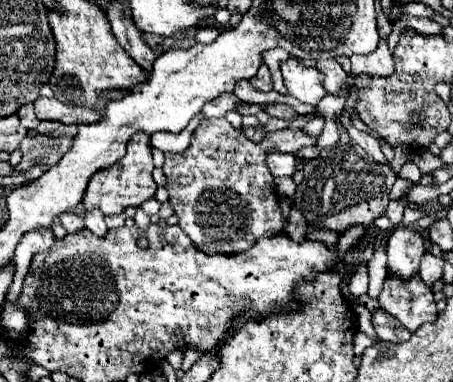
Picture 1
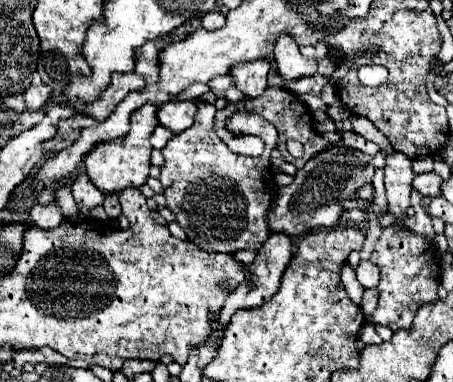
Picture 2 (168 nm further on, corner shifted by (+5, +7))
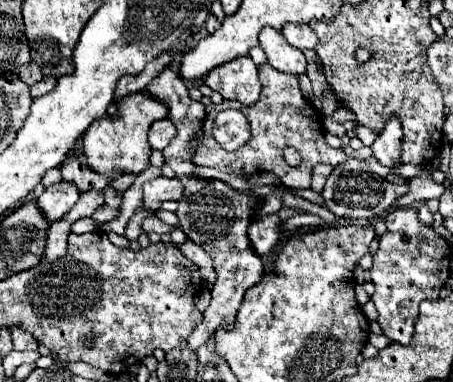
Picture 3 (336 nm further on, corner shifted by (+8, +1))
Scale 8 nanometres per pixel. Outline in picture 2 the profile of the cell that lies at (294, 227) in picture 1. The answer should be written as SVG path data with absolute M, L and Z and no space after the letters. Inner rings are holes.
M275 232L275 234L271 234L271 236L267 238L267 242L265 242L263 248L259 250L255 262L249 266L253 286L241 284L237 290L233 290L233 292L229 294L229 298L225 300L221 312L219 312L219 318L217 318L217 320L219 320L219 326L221 326L221 330L217 332L219 342L223 340L223 334L225 334L227 324L229 324L229 318L231 318L231 314L233 314L235 310L239 310L239 308L249 308L249 306L259 306L259 304L265 302L271 294L277 292L279 282L281 282L281 274L283 274L283 270L287 268L287 264L289 264L289 260L291 260L291 248L293 248L293 240L291 240L291 236L287 236L287 234Z

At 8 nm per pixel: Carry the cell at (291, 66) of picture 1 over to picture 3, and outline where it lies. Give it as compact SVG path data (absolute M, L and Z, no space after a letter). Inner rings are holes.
M266 26L260 32L258 42L260 42L260 48L264 50L264 54L268 58L268 64L272 68L276 68L278 72L296 74L296 76L304 74L304 70L306 70L304 54L298 48L290 46L278 30L272 30L272 28Z

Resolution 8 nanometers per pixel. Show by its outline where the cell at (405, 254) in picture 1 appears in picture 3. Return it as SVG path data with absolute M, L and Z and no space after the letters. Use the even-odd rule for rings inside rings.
M392 116L388 118L388 122L384 124L384 130L378 134L378 138L372 144L374 158L388 168L400 166L398 162L400 146L402 146L402 124L396 116Z

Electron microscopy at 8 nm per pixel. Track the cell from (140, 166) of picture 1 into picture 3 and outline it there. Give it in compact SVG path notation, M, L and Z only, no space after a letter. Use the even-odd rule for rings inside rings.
M148 92L130 94L128 98L120 98L120 102L114 104L118 108L116 116L98 118L96 124L92 124L82 136L86 164L92 166L94 172L106 174L112 180L122 174L140 174L148 168L148 158L152 154L152 148L148 146L148 130L156 120L168 116L168 106Z

